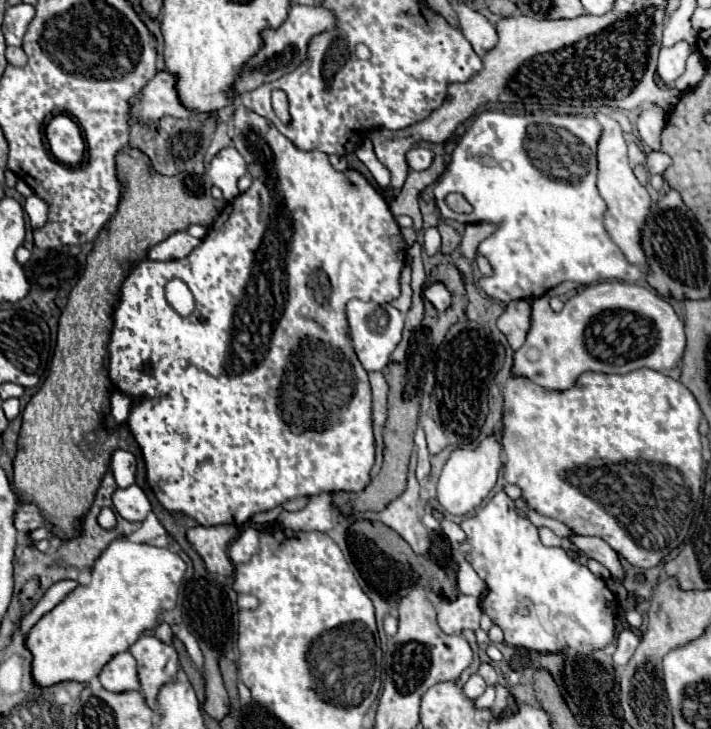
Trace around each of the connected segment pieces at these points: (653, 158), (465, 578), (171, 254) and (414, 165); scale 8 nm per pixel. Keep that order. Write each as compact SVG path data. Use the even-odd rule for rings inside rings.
M651 151L647 155L647 171L649 171L649 175L663 173L669 165L671 165L671 157L667 153L663 153L663 151Z
M461 561L457 565L457 589L461 593L469 593L473 597L481 597L485 587L487 587L485 581L481 581L481 577L475 573L475 569L469 563Z
M179 231L179 233L173 233L171 237L167 237L165 241L157 243L155 247L151 247L149 253L147 253L147 259L155 259L155 261L183 259L183 257L187 257L197 245L199 245L199 239L191 237L187 231Z
M413 147L407 153L407 165L413 171L425 171L431 165L431 161L433 161L433 153L425 147Z

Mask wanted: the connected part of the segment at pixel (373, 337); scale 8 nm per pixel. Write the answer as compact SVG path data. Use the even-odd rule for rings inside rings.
M351 299L347 303L347 321L349 321L349 337L353 343L353 349L361 361L361 365L367 371L379 371L383 369L389 361L391 361L391 353L395 351L395 347L401 341L401 333L403 333L403 315L389 303L365 303L359 299ZM395 317L395 321L393 321ZM381 329L381 333L379 333Z

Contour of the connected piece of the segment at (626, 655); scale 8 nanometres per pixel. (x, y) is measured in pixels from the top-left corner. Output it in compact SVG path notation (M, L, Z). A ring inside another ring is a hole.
M623 629L617 635L617 649L613 653L613 661L615 665L627 665L627 661L631 659L631 655L635 653L639 645L639 637L631 631L631 629Z

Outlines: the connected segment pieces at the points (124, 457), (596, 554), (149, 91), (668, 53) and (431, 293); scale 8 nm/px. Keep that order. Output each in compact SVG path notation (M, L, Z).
M115 451L113 459L111 459L111 467L113 467L113 475L119 487L129 487L135 483L135 457L129 451Z
M571 531L569 541L581 551L585 553L589 559L595 559L599 563L603 563L613 577L623 577L623 569L619 565L619 557L617 553L599 537L589 537L589 535L577 535Z
M159 71L149 85L141 91L141 97L133 99L133 115L143 121L157 121L165 115L191 119L197 113L193 113L189 107L185 107L177 93L177 77L169 71Z
M677 43L673 47L661 49L657 73L665 81L665 85L671 85L685 71L685 61L689 57L689 51L691 49L687 43Z
M437 281L437 283L431 283L431 285L425 289L425 299L427 299L429 303L433 303L433 307L435 307L437 311L447 311L447 309L451 307L453 295L451 295L451 291L449 291L441 281Z

